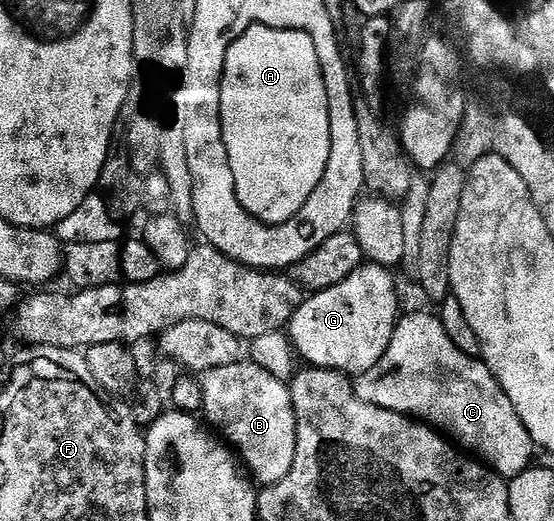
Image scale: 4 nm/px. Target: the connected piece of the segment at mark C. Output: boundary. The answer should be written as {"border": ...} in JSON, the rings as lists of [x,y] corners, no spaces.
{"border":[[[418,311],[415,315],[403,314],[394,325],[392,341],[388,349],[384,349],[384,357],[380,357],[376,365],[357,376],[354,388],[364,401],[380,409],[408,415],[449,437],[463,452],[485,463],[491,471],[507,481],[524,473],[535,462],[534,442],[528,429],[524,429],[524,421],[520,421],[512,401],[508,401],[508,393],[504,393],[504,389],[481,358],[460,353],[460,349],[452,345],[452,337],[448,337],[437,314],[429,315],[426,311]]]}

